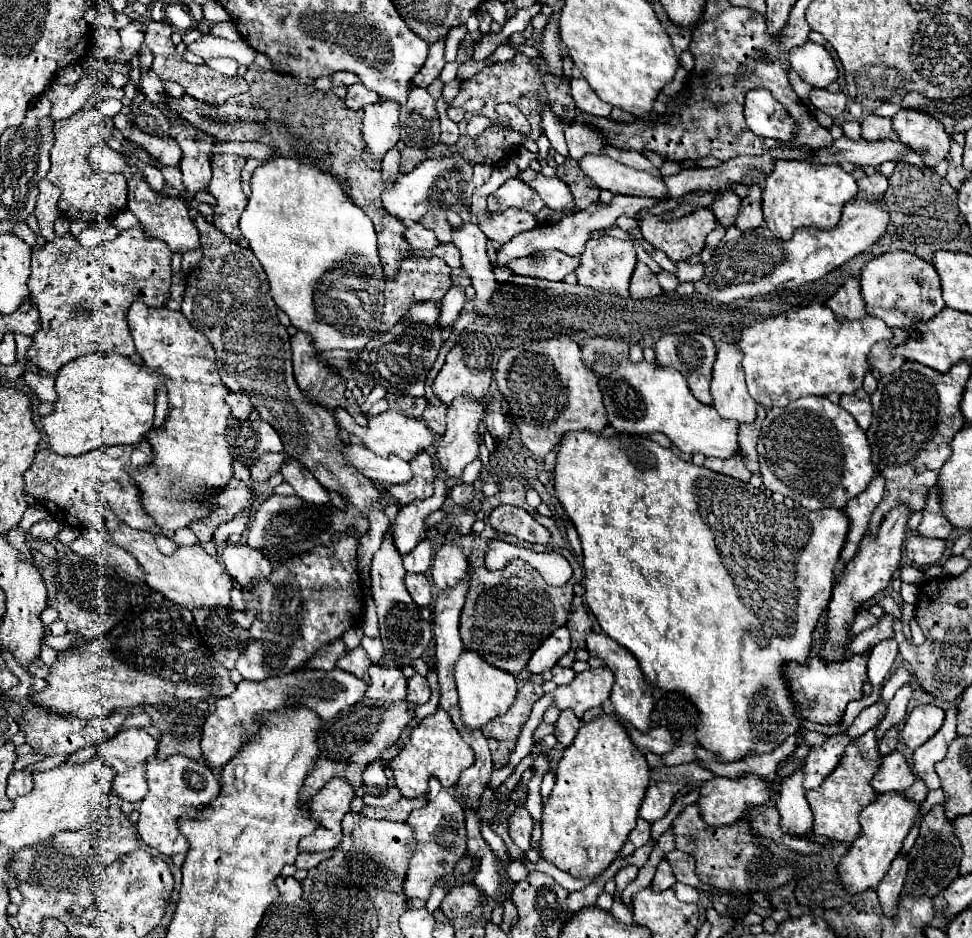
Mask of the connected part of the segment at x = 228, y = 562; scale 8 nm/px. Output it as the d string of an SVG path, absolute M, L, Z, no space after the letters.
M226 546L222 552L222 562L228 574L246 590L252 588L256 578L268 578L272 572L268 558L250 546Z

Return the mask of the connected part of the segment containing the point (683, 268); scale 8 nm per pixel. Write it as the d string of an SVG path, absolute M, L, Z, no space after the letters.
M678 262L676 268L678 268L676 276L678 276L680 282L698 282L704 276L704 270L706 270L704 264L692 266L692 264L686 264L686 262Z

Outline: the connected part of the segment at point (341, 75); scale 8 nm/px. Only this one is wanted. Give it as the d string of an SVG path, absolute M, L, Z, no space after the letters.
M334 72L332 76L332 86L350 86L350 84L354 84L354 82L358 82L358 76L356 74L352 74L352 72Z

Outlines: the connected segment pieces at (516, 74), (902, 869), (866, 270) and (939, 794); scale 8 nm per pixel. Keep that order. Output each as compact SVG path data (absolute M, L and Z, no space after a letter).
M518 54L516 60L508 62L496 62L492 66L486 66L482 72L474 74L472 78L464 80L460 86L460 94L452 100L452 106L462 106L470 96L478 96L486 102L486 106L480 110L482 116L488 118L498 118L496 114L496 104L500 102L510 102L520 108L520 112L528 118L532 130L536 130L536 118L540 118L540 104L538 104L538 88L544 84L544 74L540 72L538 64L528 60L524 54Z
M900 854L888 874L882 878L882 882L878 884L876 892L878 892L878 898L880 898L880 904L882 904L882 910L884 914L888 916L894 916L896 914L896 906L898 906L898 896L902 894L902 886L904 886L904 878L908 874L908 854Z
M904 250L880 254L862 268L860 294L866 302L866 312L870 316L884 318L884 322L892 328L918 326L920 322L934 318L946 306L942 300L942 284L934 264Z
M941 788L936 790L930 790L923 804L921 804L922 810L920 810L920 816L922 817L928 810L930 810L936 804L943 804L945 800L944 793Z

